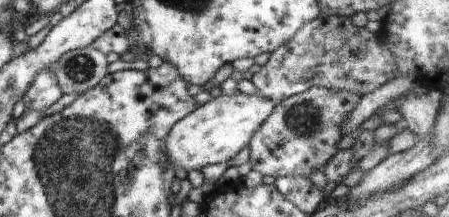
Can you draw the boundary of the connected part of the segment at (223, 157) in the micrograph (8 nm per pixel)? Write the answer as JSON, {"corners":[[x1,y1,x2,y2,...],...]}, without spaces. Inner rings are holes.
{"corners":[[216,92,210,101,198,106,172,126,166,137,168,163,172,167,184,169,186,173,192,169,200,170,206,165,226,163,249,145,252,136,270,117,274,107,274,100,256,94,236,92,232,95,223,95]]}

